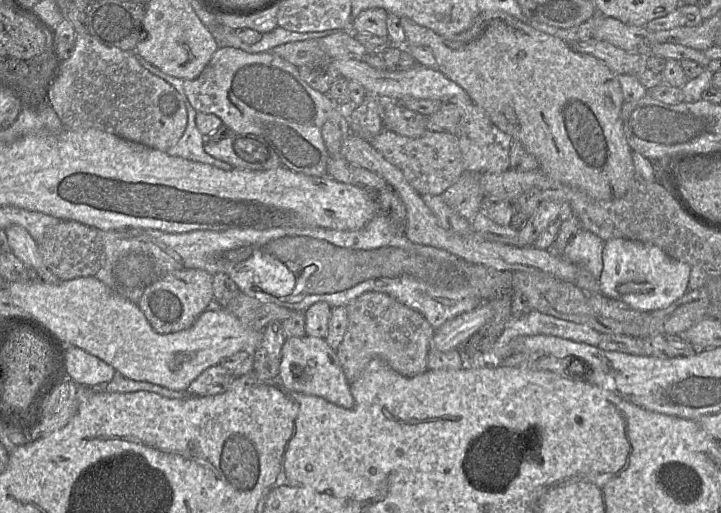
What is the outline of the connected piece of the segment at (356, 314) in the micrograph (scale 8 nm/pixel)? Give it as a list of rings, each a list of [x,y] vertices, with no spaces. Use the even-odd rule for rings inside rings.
[[[366,292],[345,308],[348,325],[336,354],[349,384],[361,376],[373,359],[382,360],[405,377],[413,377],[427,370],[427,356],[435,329],[419,312],[380,292]]]

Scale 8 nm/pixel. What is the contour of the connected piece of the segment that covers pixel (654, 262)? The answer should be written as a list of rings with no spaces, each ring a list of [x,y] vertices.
[[[614,238],[605,242],[602,258],[603,270],[598,280],[601,294],[634,310],[664,309],[687,292],[691,266],[670,257],[655,245]]]

